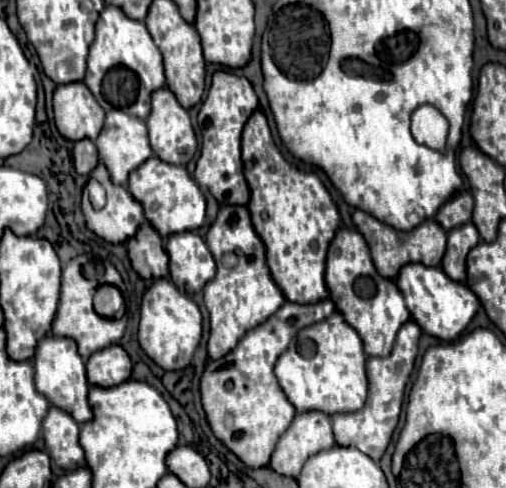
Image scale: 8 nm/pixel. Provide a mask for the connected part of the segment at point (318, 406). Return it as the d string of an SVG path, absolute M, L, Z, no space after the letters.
M333 312L327 320L303 328L291 340L289 348L275 364L275 376L297 412L357 412L367 400L365 360L367 354L359 334L343 320L339 312Z

